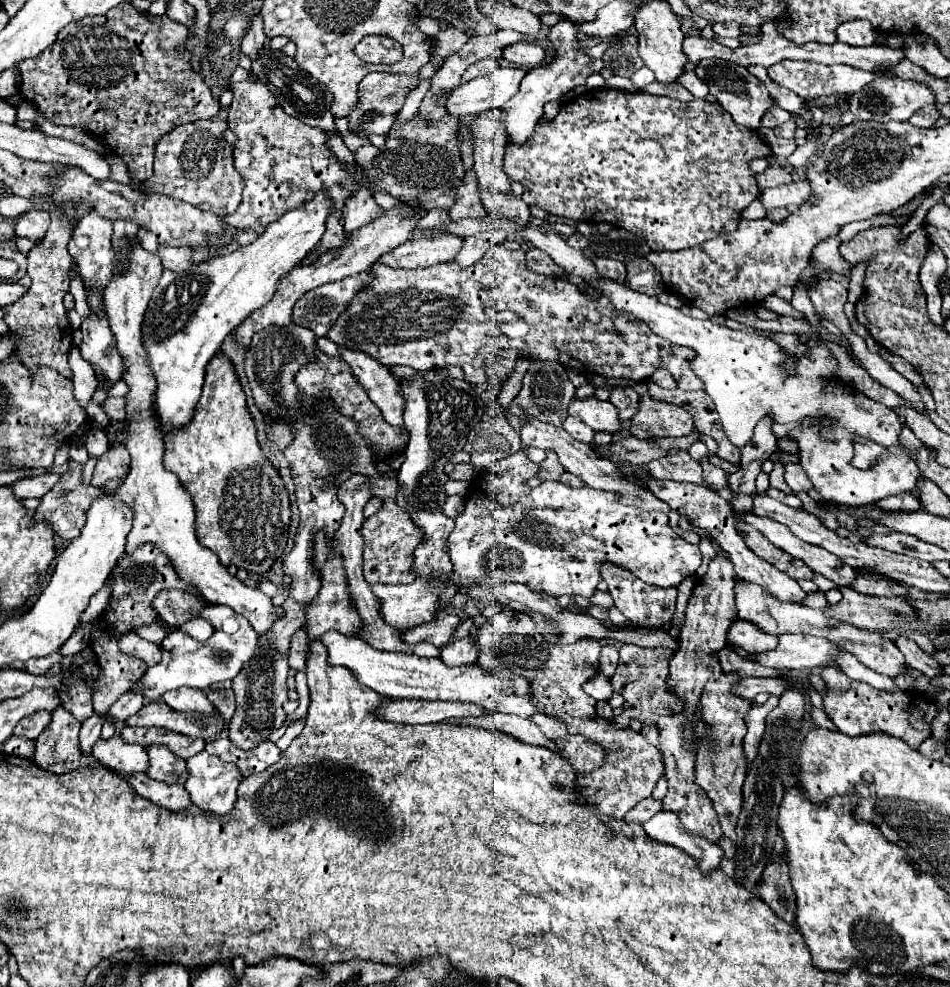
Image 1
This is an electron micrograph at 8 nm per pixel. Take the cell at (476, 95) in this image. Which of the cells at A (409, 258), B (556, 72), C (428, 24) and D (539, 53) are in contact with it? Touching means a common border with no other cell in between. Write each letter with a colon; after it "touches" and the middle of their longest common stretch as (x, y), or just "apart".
A: apart
B: touches (517, 90)
C: apart
D: touches (515, 65)

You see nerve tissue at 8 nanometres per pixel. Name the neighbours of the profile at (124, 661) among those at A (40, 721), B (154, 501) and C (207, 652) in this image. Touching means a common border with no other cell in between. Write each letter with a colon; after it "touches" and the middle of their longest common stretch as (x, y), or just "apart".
A: apart
B: touches (170, 564)
C: touches (140, 677)

